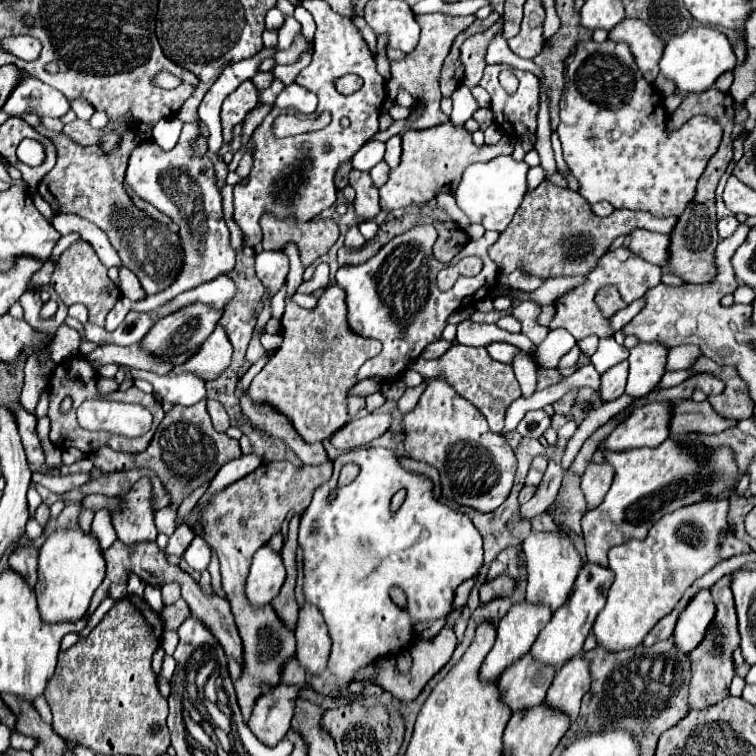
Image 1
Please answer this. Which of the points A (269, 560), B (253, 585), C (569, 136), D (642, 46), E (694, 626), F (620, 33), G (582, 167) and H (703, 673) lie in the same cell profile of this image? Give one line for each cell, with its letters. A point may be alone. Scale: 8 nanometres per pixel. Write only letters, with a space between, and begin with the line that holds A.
A B
C G
D F
E
H

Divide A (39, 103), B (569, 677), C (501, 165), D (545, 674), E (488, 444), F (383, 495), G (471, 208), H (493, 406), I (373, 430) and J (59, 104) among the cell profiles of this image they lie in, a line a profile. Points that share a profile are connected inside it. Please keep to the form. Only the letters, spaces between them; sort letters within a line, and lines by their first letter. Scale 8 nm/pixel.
A J
B
C G
D
E
F
H
I

